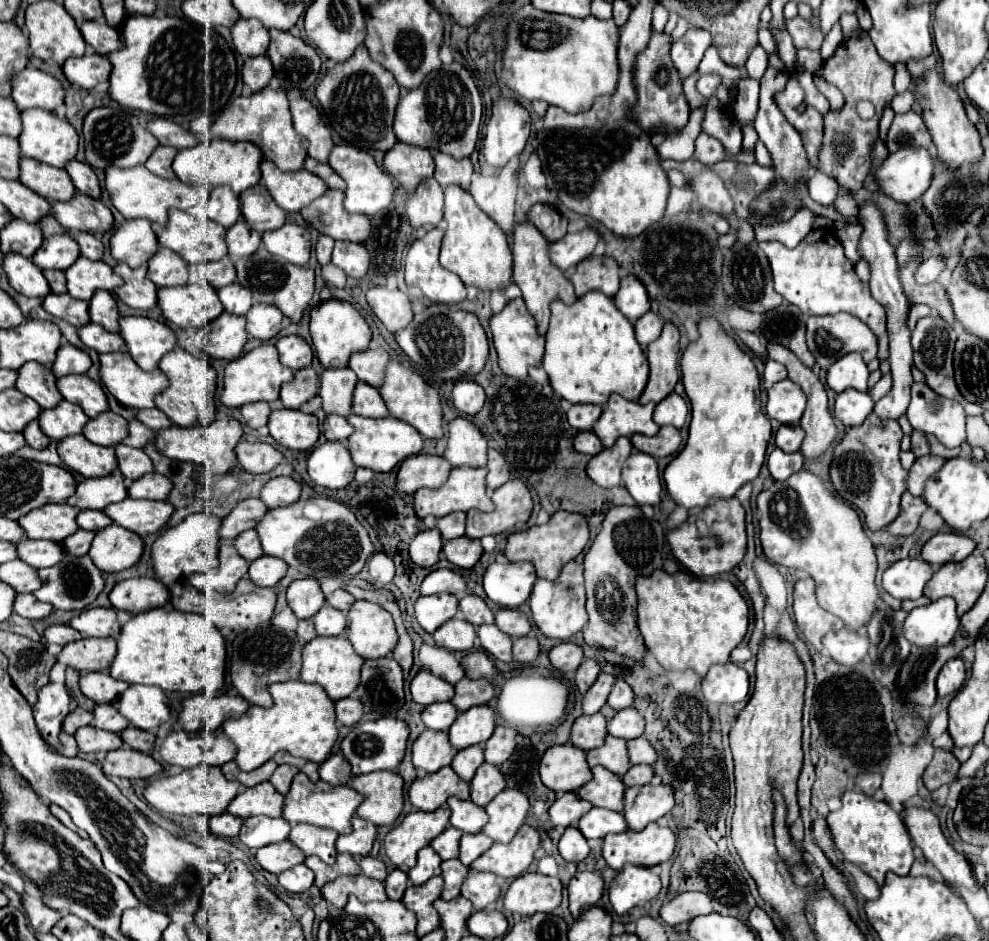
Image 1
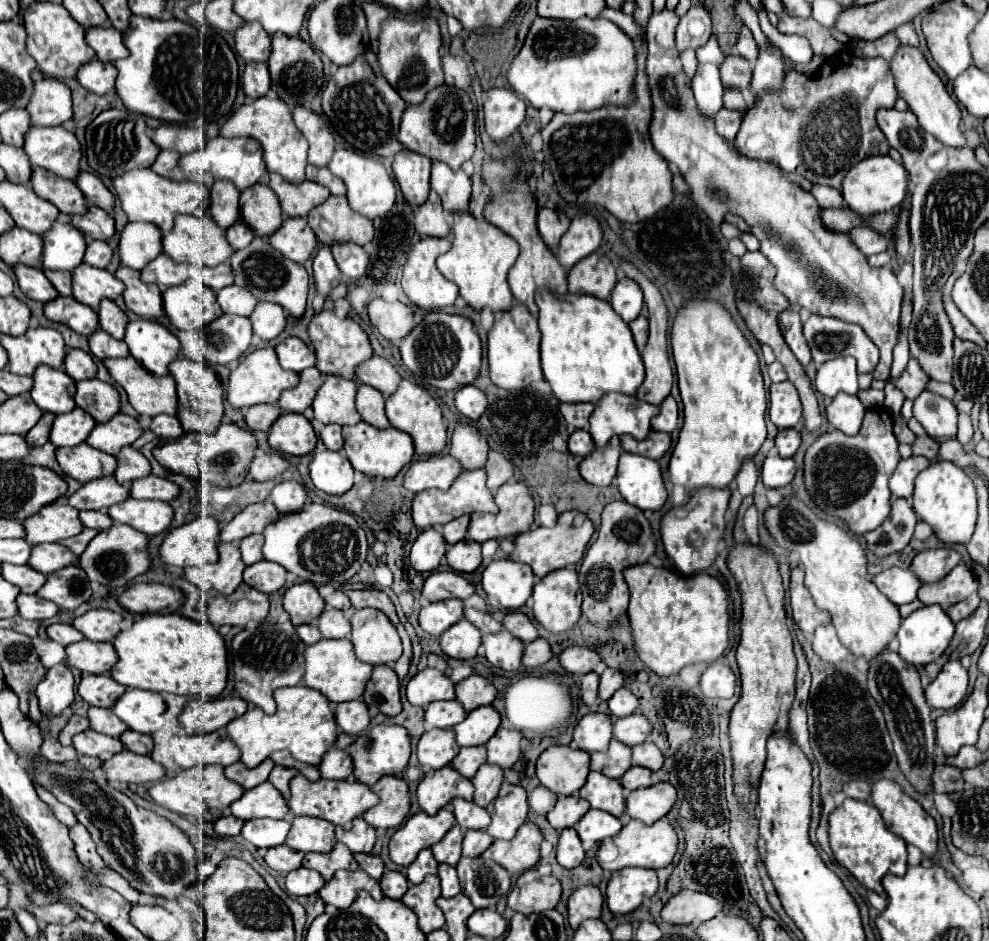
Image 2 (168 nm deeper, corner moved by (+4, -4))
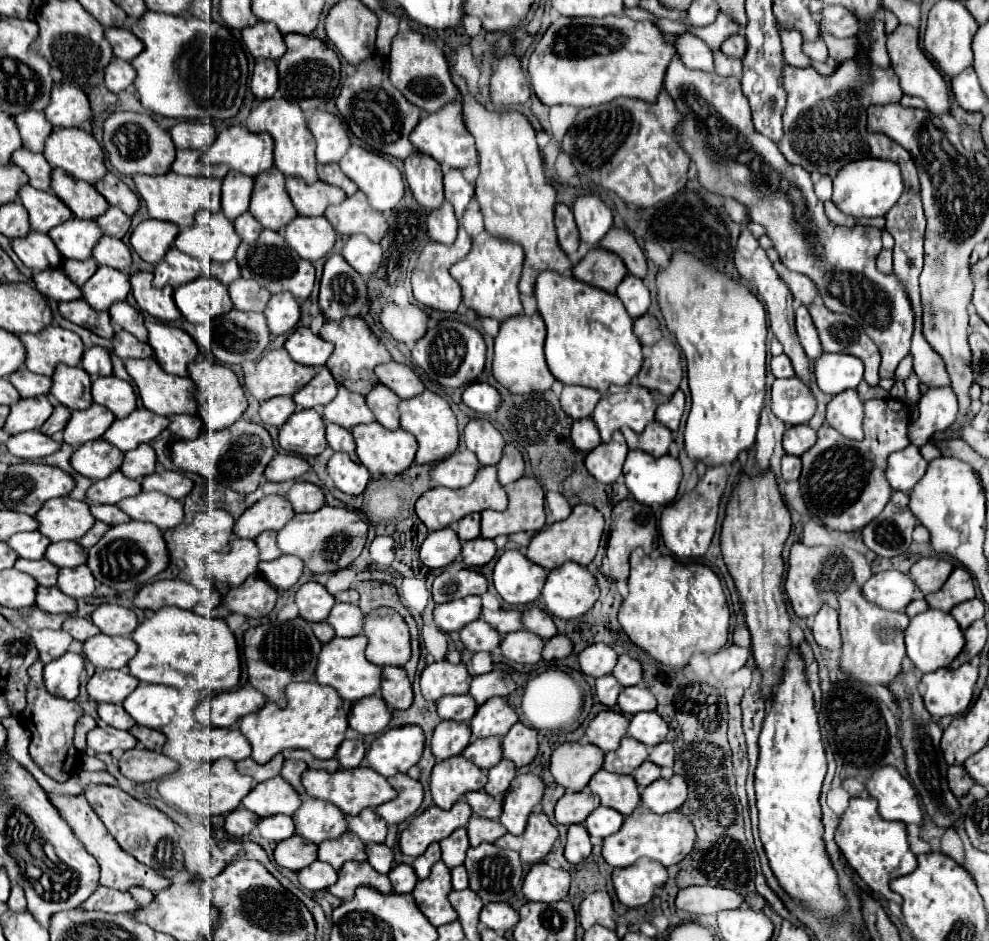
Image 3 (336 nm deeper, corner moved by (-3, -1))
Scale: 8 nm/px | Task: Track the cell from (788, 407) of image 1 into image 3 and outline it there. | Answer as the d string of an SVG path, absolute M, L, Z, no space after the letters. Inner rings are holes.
M774 379L772 383L772 411L788 425L802 425L816 413L816 399L810 387L798 379Z

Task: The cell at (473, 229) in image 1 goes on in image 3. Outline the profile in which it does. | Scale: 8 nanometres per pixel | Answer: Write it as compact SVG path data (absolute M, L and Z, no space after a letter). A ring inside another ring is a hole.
M482 231L472 241L470 253L450 267L450 275L460 283L462 301L466 307L474 309L478 317L492 317L496 321L504 321L508 317L522 313L520 291L518 291L522 263L524 263L524 251L520 249L520 245L508 243Z

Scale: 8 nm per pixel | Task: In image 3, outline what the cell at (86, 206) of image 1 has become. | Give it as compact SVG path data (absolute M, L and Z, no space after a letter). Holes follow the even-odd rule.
M110 207L96 221L98 221L104 235L110 235L110 237L116 237L116 239L122 239L130 229L130 217L116 207Z

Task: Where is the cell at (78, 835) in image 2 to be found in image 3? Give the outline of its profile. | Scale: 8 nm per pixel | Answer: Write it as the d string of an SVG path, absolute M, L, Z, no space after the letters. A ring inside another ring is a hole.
M48 793L48 799L52 801L52 805L58 809L60 817L72 827L74 835L78 837L78 841L86 847L86 851L96 857L96 861L102 867L102 877L100 877L100 885L104 887L112 887L118 891L128 891L130 887L146 887L150 889L154 895L166 887L170 887L170 879L160 875L156 869L148 867L148 865L140 865L140 861L136 857L132 857L130 853L126 853L116 841L114 837L108 833L108 829L104 827L104 823L100 821L100 817L96 815L96 811L90 807L90 803L86 801L84 795L56 795L56 793Z

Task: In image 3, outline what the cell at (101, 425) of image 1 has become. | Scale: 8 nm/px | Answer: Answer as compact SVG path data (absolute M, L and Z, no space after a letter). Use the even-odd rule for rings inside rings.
M134 409L126 419L116 419L110 425L108 433L104 433L104 439L126 453L130 449L136 449L140 443L156 439L168 425L168 417L156 415L148 409Z

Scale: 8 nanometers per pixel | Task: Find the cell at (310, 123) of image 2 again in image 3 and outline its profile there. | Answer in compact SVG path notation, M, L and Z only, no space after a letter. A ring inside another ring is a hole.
M316 109L308 119L308 127L318 143L316 149L318 163L338 163L352 145L342 121L332 113Z

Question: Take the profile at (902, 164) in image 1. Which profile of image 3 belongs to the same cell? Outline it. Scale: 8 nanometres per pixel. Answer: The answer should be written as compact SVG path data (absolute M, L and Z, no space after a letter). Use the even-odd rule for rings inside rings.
M860 159L844 165L836 177L834 177L834 193L832 201L834 205L856 219L862 217L884 217L892 205L900 199L904 191L900 167L890 161L880 161L880 159Z

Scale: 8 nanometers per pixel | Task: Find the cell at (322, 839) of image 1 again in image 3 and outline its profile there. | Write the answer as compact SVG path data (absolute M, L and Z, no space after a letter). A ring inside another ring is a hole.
M304 795L302 805L294 815L294 825L300 837L320 845L322 841L340 837L340 833L346 831L346 817L330 801Z

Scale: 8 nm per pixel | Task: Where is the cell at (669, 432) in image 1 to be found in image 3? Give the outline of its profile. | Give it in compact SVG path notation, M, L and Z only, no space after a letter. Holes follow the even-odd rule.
M652 421L644 433L634 433L632 429L624 427L622 429L624 437L626 437L626 443L630 449L640 449L640 451L646 451L650 453L652 457L662 457L668 453L668 447L672 443L672 433L670 429L666 429L664 425L660 425L658 421Z

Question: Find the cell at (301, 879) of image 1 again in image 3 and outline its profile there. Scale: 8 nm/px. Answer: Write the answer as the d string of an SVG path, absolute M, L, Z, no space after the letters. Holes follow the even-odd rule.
M314 861L312 865L304 867L300 873L300 885L306 887L308 891L318 891L318 889L328 889L332 883L336 883L338 875L332 869L332 865L322 863L322 861Z

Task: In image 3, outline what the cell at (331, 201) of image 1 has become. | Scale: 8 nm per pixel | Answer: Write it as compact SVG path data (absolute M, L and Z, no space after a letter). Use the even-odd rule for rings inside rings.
M362 191L354 193L340 205L332 205L326 209L324 217L332 223L338 235L356 235L362 233L370 241L380 243L388 231L388 223L380 211L374 211L368 205L368 199Z

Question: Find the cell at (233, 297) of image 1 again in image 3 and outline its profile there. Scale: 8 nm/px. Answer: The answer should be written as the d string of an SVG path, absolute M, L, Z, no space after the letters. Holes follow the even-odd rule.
M252 279L234 281L228 287L228 291L230 291L230 299L232 299L234 307L240 309L240 311L264 311L266 303L270 299L268 289L260 287Z

